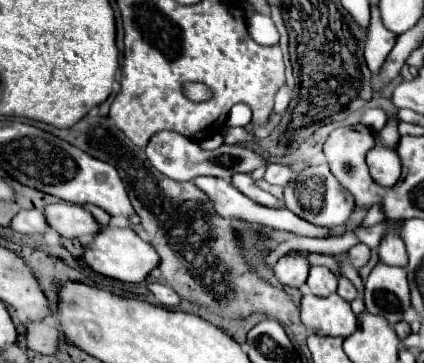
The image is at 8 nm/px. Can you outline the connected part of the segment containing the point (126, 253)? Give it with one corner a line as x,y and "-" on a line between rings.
103,229
87,245
85,263
99,275
123,283
143,283
149,277
149,273
159,265
159,255
147,241
137,237
131,229

